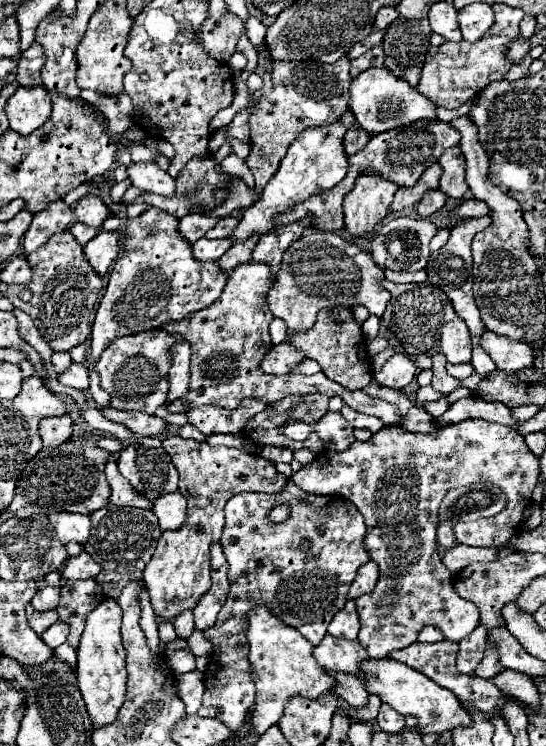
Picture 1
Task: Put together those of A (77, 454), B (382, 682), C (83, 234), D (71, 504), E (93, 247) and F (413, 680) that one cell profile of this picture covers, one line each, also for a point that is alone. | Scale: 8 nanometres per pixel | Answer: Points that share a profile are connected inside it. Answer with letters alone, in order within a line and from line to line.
A D
B F
C
E

